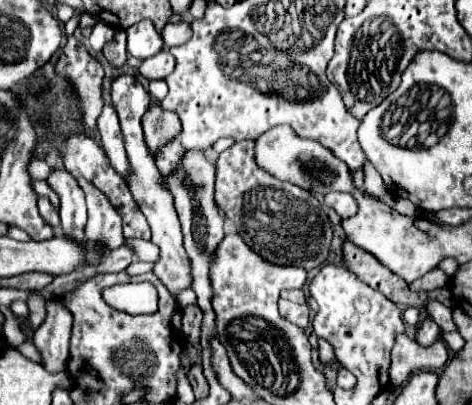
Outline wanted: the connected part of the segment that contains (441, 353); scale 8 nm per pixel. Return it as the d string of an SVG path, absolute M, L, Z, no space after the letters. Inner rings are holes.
M442 331L438 340L426 348L420 348L420 344L416 344L406 336L398 336L392 352L392 364L390 364L390 388L400 388L412 372L438 370L446 364L448 352L442 342L441 334Z

